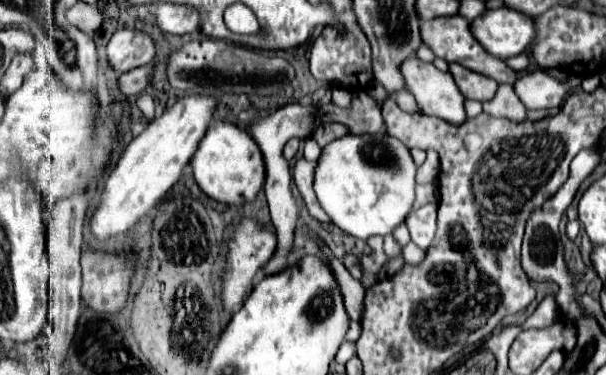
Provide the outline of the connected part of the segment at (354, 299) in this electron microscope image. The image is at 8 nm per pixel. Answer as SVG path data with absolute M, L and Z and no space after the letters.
M327 251L325 259L329 261L335 277L339 279L337 283L339 283L339 287L341 287L341 291L343 291L343 297L345 297L347 315L349 315L353 321L359 321L359 319L361 319L361 313L363 313L365 287L363 287L359 281L355 281L355 279L349 275L349 271L345 271L343 263L341 263L331 251Z

